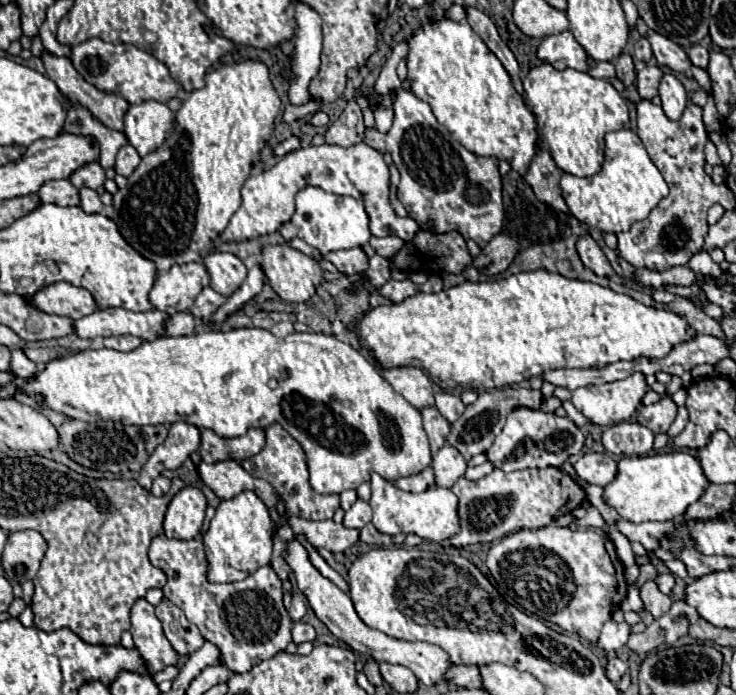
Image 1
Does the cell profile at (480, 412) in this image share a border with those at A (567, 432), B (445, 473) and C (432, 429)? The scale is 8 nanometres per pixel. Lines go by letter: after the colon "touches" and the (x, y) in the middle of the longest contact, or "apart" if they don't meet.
A: touches (505, 422)
B: touches (458, 450)
C: touches (449, 432)

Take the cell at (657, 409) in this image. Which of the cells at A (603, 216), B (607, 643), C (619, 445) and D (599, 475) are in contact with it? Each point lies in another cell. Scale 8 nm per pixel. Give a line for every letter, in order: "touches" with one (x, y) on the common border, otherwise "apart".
A: apart
B: apart
C: touches (644, 426)
D: apart

